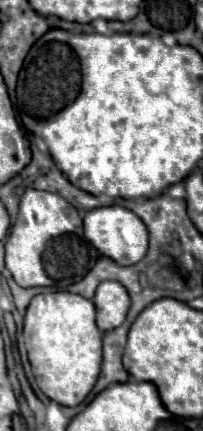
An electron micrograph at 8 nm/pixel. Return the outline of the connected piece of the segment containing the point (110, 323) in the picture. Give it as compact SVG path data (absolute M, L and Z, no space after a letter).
M114 280L100 282L96 296L92 298L96 306L96 322L102 332L118 328L126 320L126 312L130 308L128 290Z

